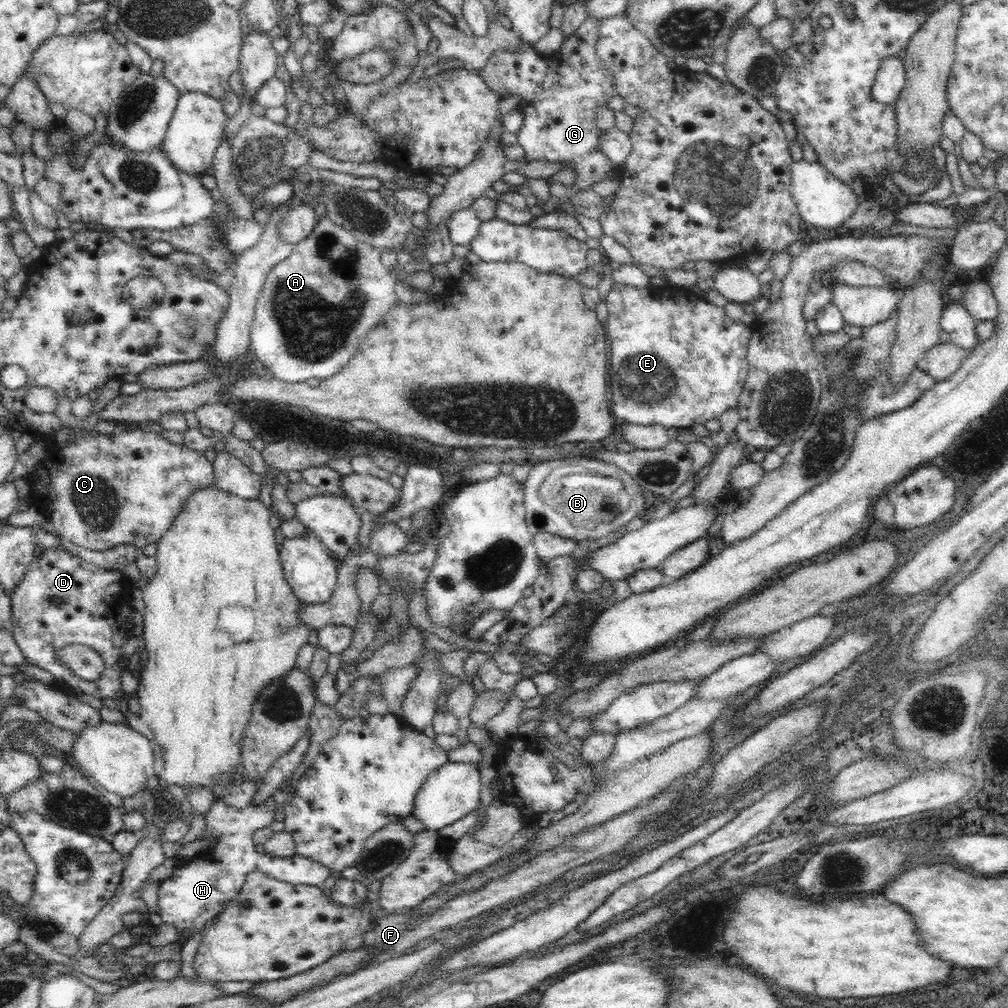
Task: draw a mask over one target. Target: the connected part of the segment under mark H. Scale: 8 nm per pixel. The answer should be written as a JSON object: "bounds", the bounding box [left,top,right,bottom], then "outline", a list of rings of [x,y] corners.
{"bounds":[157,780,332,932],"outline":[[[284,780],[282,786],[276,788],[272,796],[264,800],[263,804],[248,804],[245,808],[234,808],[223,801],[214,801],[209,812],[204,814],[207,833],[218,839],[214,846],[216,855],[212,860],[191,858],[180,861],[170,876],[170,880],[160,882],[158,886],[157,903],[160,908],[160,918],[163,922],[170,922],[177,928],[177,932],[194,932],[200,930],[205,922],[213,919],[226,905],[238,900],[248,874],[252,871],[262,871],[267,878],[280,880],[286,884],[300,886],[323,886],[332,871],[320,863],[314,863],[297,855],[291,859],[272,858],[268,853],[256,851],[254,834],[256,831],[271,826],[276,822],[276,810],[284,810],[290,804],[291,796],[295,793],[296,784],[289,784]]]}

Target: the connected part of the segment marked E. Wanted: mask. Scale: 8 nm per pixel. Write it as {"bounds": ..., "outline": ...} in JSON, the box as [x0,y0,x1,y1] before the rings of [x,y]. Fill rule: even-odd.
{"bounds":[605,283,752,430],"outline":[[[614,283],[607,298],[608,316],[605,332],[608,339],[608,351],[610,352],[610,386],[612,387],[611,415],[615,418],[617,426],[624,423],[642,426],[662,425],[666,430],[669,428],[703,428],[708,420],[721,417],[731,408],[738,407],[740,393],[749,371],[747,350],[752,342],[752,326],[736,321],[726,315],[724,307],[708,303],[704,298],[694,293],[691,288],[663,286],[634,288],[623,284]]]}

